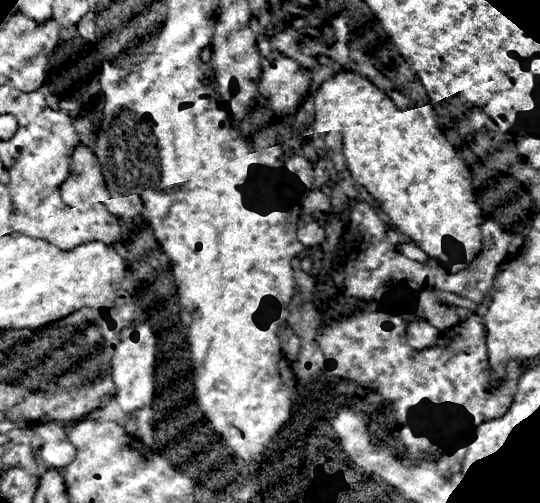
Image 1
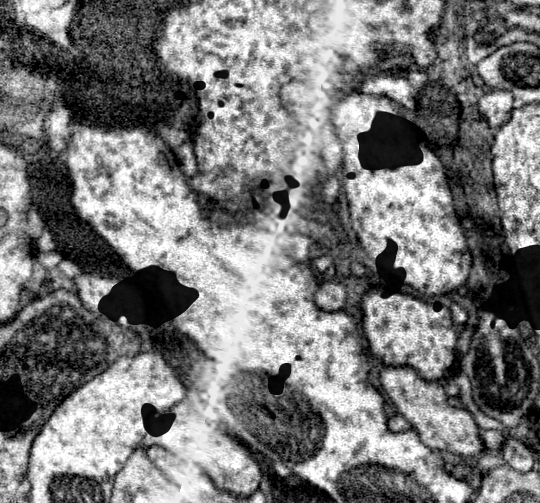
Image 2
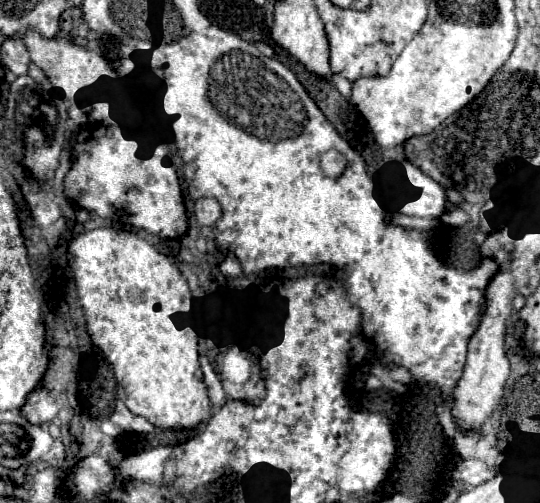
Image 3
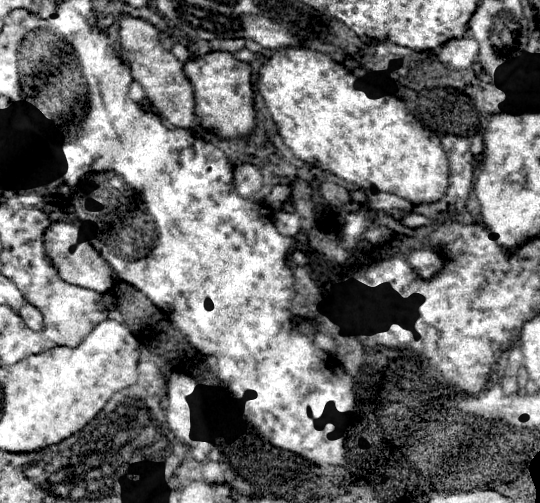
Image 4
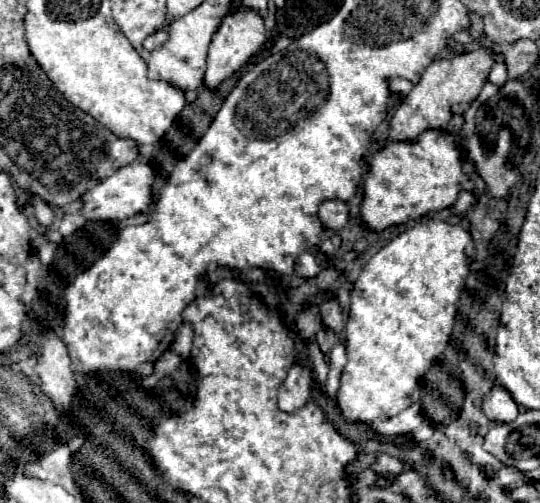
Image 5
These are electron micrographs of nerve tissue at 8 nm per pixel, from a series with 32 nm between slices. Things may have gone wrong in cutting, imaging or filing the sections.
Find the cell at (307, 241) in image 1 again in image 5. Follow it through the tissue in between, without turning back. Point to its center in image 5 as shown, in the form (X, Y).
(305, 267)

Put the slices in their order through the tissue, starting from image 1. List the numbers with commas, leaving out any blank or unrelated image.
1, 4, 2, 5, 3

